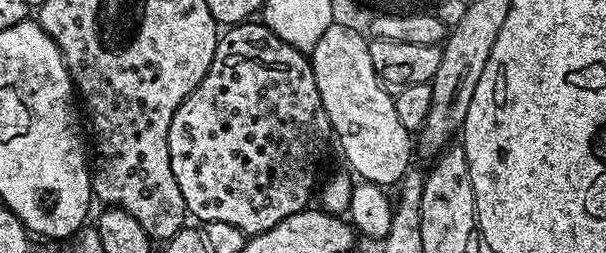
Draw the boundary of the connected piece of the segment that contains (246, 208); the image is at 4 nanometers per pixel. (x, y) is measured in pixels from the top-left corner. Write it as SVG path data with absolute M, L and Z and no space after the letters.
M243 22L241 24L236 24L230 27L227 27L225 31L221 33L218 49L214 55L214 61L212 66L206 74L204 74L202 80L200 81L191 92L184 97L182 104L176 110L176 114L172 118L170 123L170 129L168 130L168 154L170 155L170 169L172 174L176 178L176 186L180 186L180 194L184 194L184 202L186 203L186 211L191 217L194 216L198 219L198 222L228 222L232 226L236 226L242 232L247 234L257 234L260 232L267 232L272 226L276 226L280 221L287 220L292 214L297 212L307 211L310 199L315 199L316 196L316 185L319 183L318 180L318 159L322 156L322 140L326 140L332 136L332 129L330 125L330 120L328 114L325 112L325 108L321 102L320 90L317 89L316 78L313 76L313 66L311 64L311 57L307 55L303 49L293 48L287 40L282 39L278 35L277 31L273 27L267 26L265 23L259 22L259 24L250 24L254 22Z

